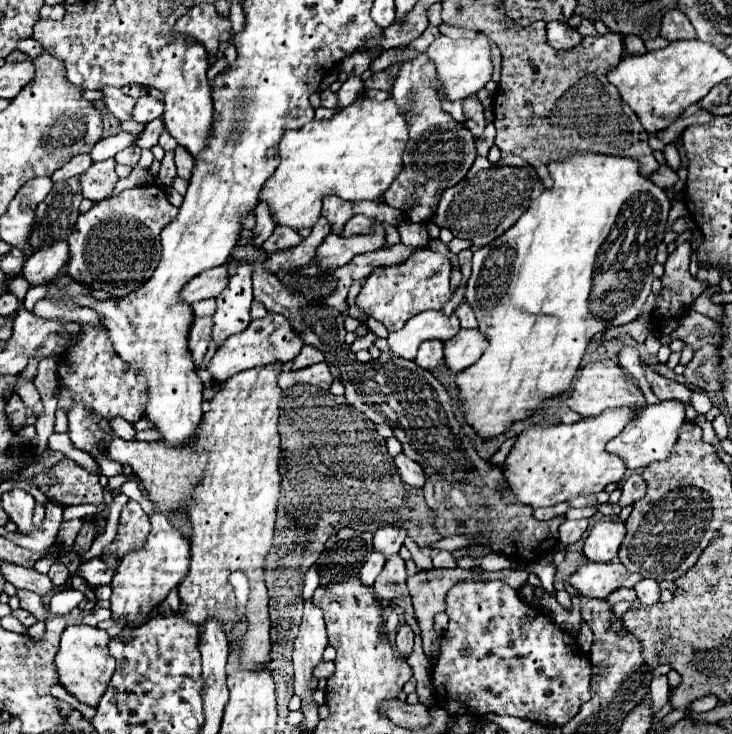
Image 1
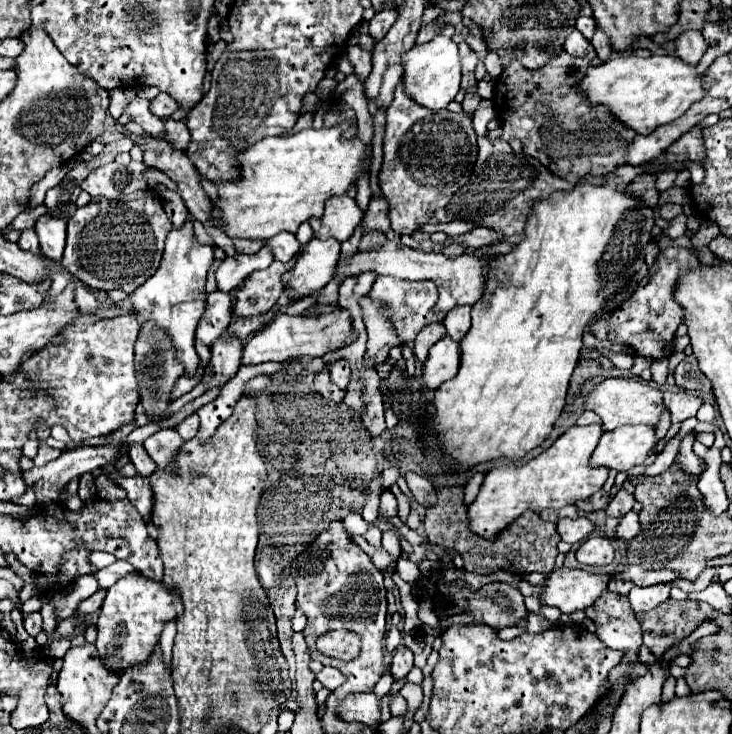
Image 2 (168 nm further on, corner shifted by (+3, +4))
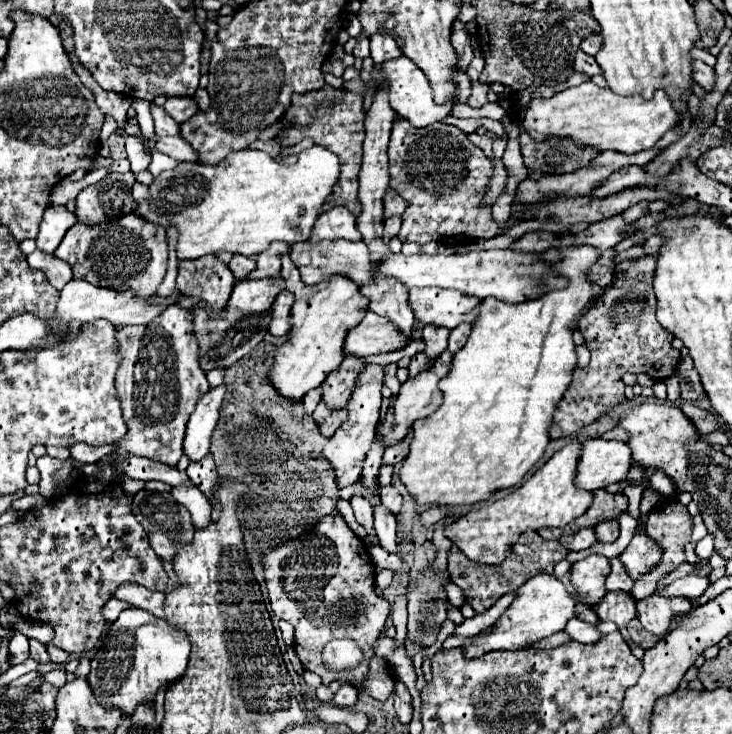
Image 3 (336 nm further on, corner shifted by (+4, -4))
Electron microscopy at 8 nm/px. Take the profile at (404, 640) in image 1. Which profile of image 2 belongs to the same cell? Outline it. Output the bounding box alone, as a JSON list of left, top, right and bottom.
[390,647,412,679]

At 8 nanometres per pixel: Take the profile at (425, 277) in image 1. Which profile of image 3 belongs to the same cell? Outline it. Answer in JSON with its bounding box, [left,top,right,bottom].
[409,289,481,329]

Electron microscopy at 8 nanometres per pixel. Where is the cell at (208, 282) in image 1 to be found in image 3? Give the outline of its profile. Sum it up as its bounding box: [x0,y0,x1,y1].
[247,243,291,279]

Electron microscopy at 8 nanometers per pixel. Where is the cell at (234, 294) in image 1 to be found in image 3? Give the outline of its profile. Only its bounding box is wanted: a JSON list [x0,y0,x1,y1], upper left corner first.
[183,385,225,461]

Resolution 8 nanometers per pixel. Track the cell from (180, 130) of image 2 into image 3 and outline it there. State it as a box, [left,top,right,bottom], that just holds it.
[151,105,179,135]

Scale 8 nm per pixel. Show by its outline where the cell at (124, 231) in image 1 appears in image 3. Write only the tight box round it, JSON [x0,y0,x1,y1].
[55,211,167,299]

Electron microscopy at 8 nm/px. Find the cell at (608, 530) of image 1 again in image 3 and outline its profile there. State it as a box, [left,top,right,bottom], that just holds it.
[571,555,611,605]

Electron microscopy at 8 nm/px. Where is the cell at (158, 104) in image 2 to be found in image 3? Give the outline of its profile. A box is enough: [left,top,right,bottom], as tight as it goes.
[163,97,199,123]

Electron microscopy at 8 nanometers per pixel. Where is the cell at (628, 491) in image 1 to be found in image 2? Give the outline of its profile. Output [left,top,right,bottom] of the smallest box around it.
[606,489,634,519]

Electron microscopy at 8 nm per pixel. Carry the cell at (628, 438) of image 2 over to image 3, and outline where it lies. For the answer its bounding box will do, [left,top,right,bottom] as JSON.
[575,439,633,491]

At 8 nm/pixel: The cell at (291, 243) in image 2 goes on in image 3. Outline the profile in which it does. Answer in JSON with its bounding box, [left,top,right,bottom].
[269,255,367,399]

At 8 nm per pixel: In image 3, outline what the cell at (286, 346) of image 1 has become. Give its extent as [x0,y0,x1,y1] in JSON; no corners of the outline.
[343,311,407,357]

